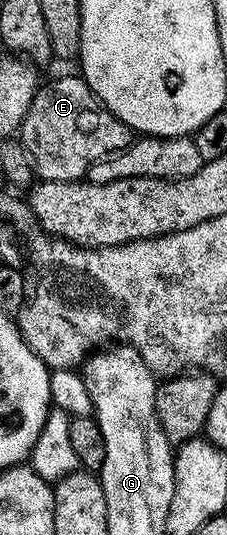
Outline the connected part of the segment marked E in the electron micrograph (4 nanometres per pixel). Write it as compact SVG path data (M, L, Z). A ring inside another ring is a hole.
M80 76L57 78L46 86L44 83L31 100L31 108L19 131L20 145L29 156L34 175L47 182L84 179L91 164L125 150L134 140L134 131L98 102Z

